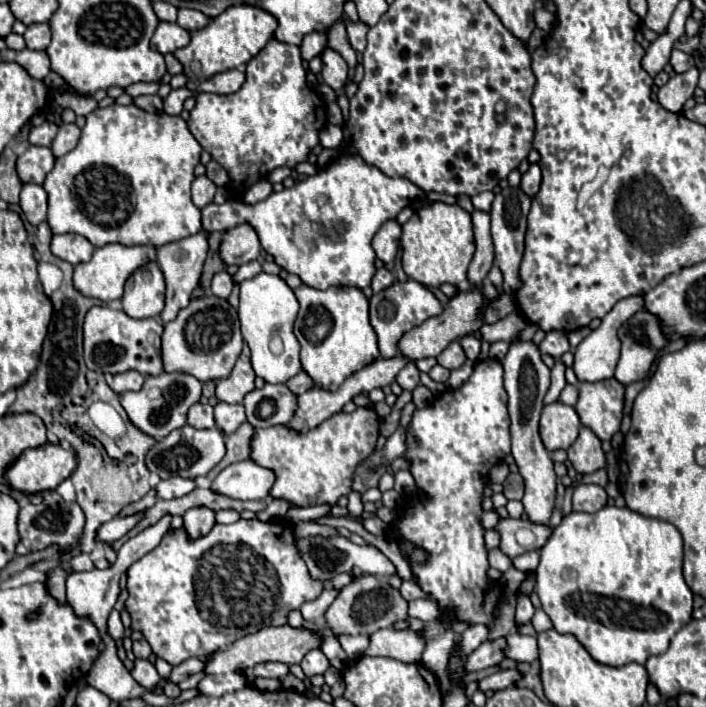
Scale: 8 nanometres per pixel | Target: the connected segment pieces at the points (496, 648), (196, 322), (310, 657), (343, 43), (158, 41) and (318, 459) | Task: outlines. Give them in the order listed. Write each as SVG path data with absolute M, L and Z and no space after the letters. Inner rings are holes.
M495 640L495 642L483 642L469 658L467 658L467 672L477 672L477 670L485 670L491 666L497 666L503 660L503 648L505 648L505 640Z
M205 296L191 300L187 308L179 312L173 322L165 324L163 332L163 370L183 372L195 376L199 382L223 380L231 374L235 360L243 348L243 336L239 330L237 310L227 300L217 296Z
M309 650L301 662L301 668L303 668L305 676L311 678L315 674L325 674L325 670L329 668L329 660L325 658L325 654L321 650Z
M339 20L339 22L335 22L333 26L331 26L331 30L329 30L329 46L333 48L333 50L337 50L345 60L347 60L347 64L349 64L349 80L347 80L347 84L353 80L353 72L355 72L355 66L357 66L357 58L355 58L355 50L349 46L349 42L347 42L347 34L345 34L345 26L343 26L343 22Z
M159 22L153 38L151 38L151 46L161 52L161 54L167 54L167 52L175 52L183 46L189 44L189 32L183 30L179 24L175 22Z
M357 408L351 414L339 412L321 422L317 428L311 428L307 434L301 434L297 430L291 430L287 426L271 426L263 430L255 430L251 438L251 454L249 458L263 466L269 468L275 474L275 484L271 486L269 494L273 498L281 498L291 502L293 506L317 506L317 504L337 504L341 496L349 496L351 492L351 478L355 478L355 470L359 462L363 462L375 448L379 436L379 418L373 408Z

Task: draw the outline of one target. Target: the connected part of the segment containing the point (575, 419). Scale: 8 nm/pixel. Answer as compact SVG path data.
M557 400L543 408L541 438L549 452L561 450L561 448L567 450L575 442L579 428L581 428L579 416L571 406Z

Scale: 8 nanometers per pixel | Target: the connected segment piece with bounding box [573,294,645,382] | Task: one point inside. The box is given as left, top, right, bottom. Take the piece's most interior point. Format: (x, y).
(596, 357)

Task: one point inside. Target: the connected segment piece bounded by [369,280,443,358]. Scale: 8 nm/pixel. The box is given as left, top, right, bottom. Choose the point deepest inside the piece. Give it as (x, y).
(390, 309)

